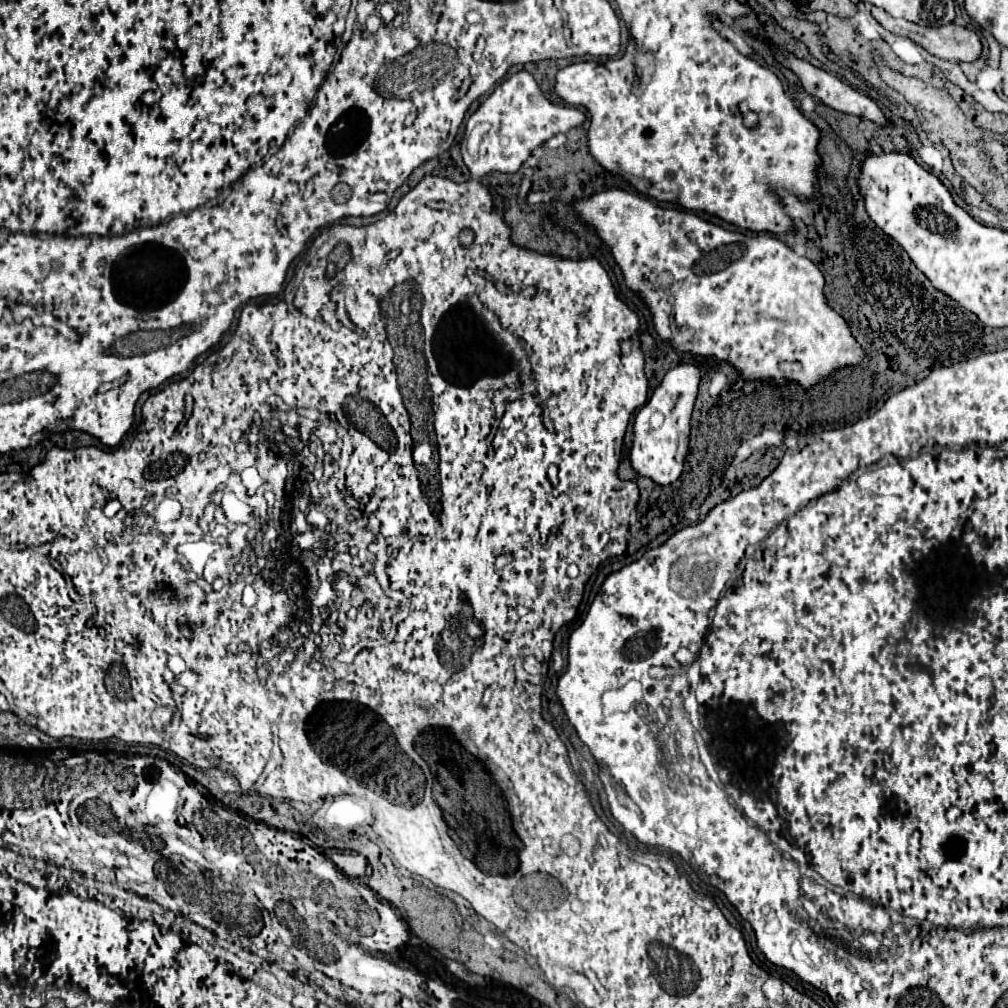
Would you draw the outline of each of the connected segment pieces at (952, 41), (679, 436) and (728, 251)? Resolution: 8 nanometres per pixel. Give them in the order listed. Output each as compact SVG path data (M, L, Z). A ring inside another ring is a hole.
M872 6L870 8L870 14L880 22L880 26L896 36L906 36L910 38L912 42L920 44L926 52L930 52L932 56L936 58L942 58L942 60L950 60L950 62L972 62L980 56L980 50L982 50L982 44L978 40L978 36L968 30L968 28L962 28L962 26L956 26L956 24L946 24L946 26L920 26L920 24L914 24L914 22L908 22L904 18L892 18L890 14L886 14L882 8L878 6Z
M680 364L668 370L660 386L652 392L650 400L638 410L634 418L634 437L632 452L630 452L632 468L638 474L648 476L658 484L670 484L680 478L688 454L690 416L698 394L698 384L700 384L698 366Z
M618 188L584 198L574 204L574 210L580 214L580 218L584 222L594 226L598 236L612 248L612 254L624 272L626 284L646 300L646 304L652 310L652 316L654 316L656 332L664 340L668 340L674 348L684 350L684 352L692 352L692 354L702 354L702 356L716 356L718 360L728 360L736 370L740 370L740 374L744 374L744 378L772 378L776 382L796 380L800 386L812 386L812 382L820 382L820 378L824 378L824 374L832 374L832 370L836 370L836 366L854 366L862 360L862 348L854 340L848 322L842 316L838 316L824 300L822 272L808 258L794 254L778 238L774 238L774 236L744 236L740 232L730 232L722 226L716 226L716 224L696 216L694 212L684 212L678 208L662 208L638 194L630 194L630 192L624 192Z

